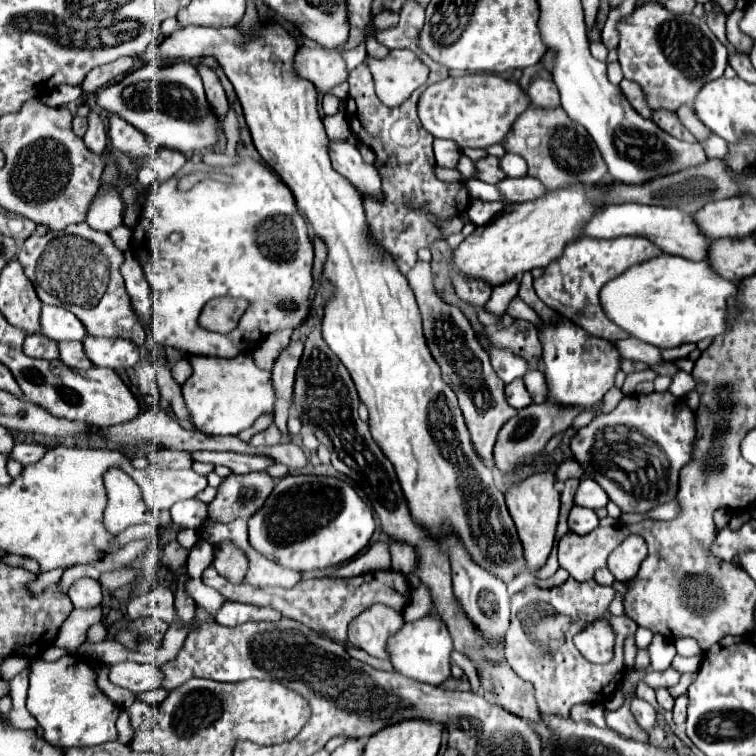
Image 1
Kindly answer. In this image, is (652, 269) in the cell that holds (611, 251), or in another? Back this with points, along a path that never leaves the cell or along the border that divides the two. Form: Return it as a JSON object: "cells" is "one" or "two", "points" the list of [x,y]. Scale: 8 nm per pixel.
{"cells":"two","points":[[601,290],[610,279],[617,278],[619,274],[626,272],[627,268],[631,268],[635,264],[642,264],[664,253]]}

